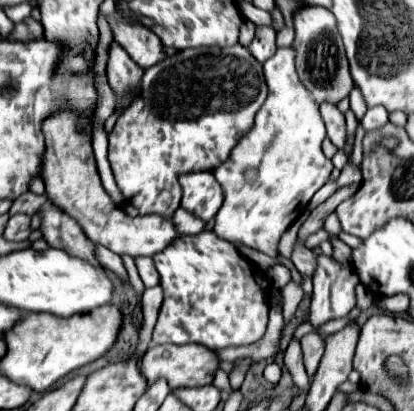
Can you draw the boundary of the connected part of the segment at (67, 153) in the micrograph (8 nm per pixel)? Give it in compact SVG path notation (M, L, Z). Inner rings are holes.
M77 110L55 112L43 122L45 152L41 158L41 178L45 182L45 194L63 212L73 216L81 228L87 232L89 240L103 244L115 254L153 256L165 250L179 238L179 230L173 218L163 218L159 214L147 214L131 218L125 210L113 204L105 188L101 188L97 164L91 148L91 124L77 120Z

